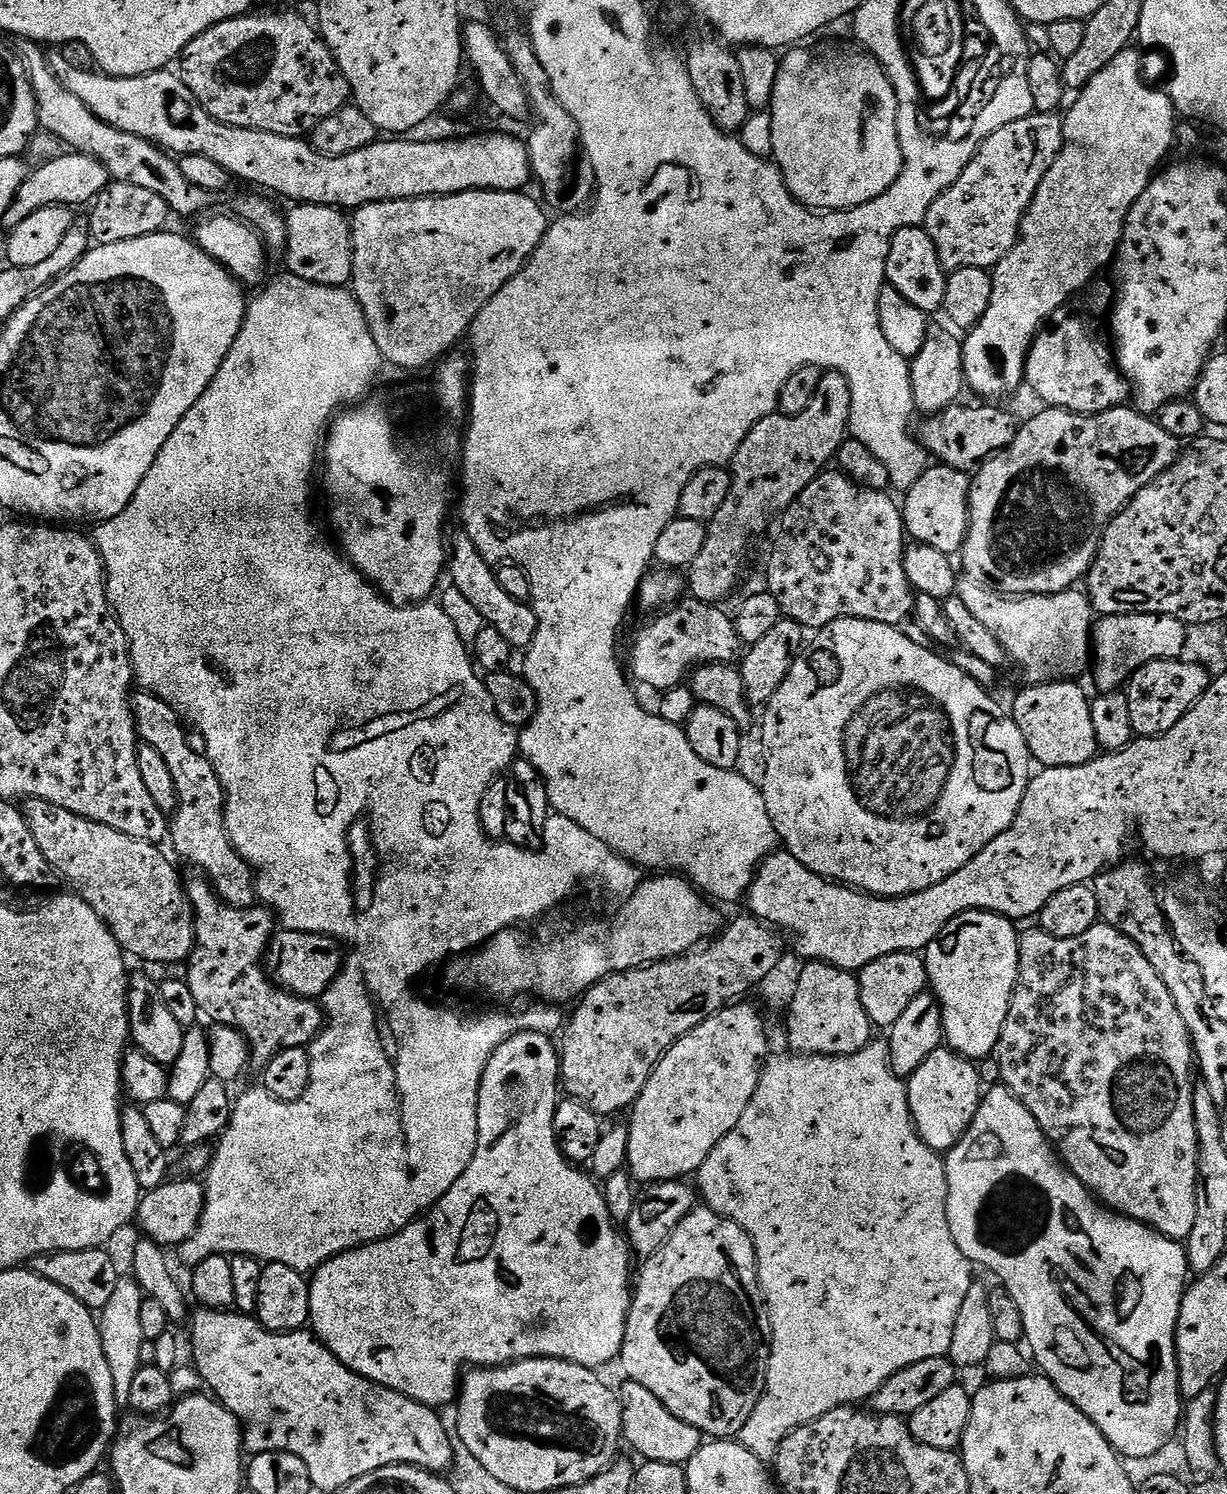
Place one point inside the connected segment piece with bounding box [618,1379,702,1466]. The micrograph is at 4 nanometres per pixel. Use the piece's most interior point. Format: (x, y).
(650, 1429)

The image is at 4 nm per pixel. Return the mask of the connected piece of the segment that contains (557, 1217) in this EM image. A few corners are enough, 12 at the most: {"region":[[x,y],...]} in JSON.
{"region":[[517,1032],[434,1207],[311,1273],[310,1328],[428,1408],[624,1345],[634,1256]]}

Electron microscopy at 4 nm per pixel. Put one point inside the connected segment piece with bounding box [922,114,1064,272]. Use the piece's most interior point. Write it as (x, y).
(975, 222)

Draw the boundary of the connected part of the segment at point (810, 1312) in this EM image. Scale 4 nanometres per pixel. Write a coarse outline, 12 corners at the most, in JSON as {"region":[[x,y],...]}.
{"region":[[887,1043],[773,1055],[694,1176],[772,1331],[738,1442],[947,1356],[974,1265]]}

